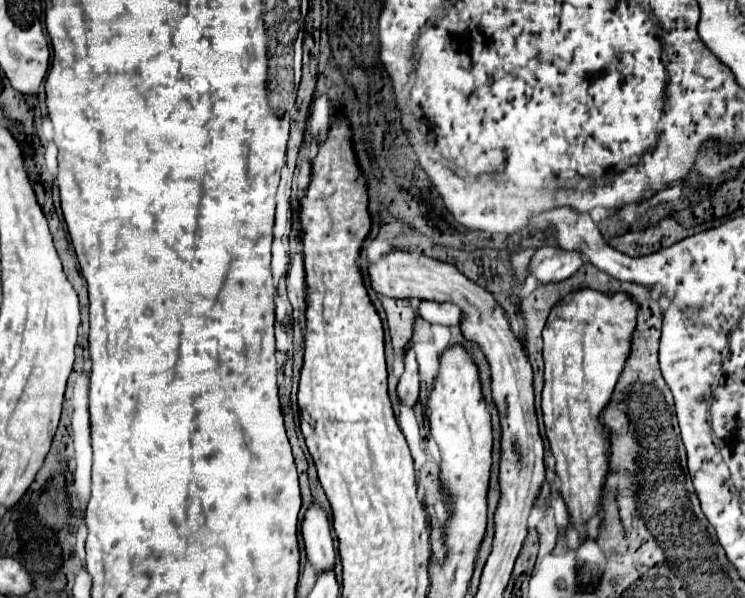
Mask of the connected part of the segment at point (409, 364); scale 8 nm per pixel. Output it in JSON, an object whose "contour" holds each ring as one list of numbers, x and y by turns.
{"contour":[[409,349,405,355,405,371,397,383,397,395,401,403,405,403,407,407,415,407,419,397,419,371,413,349]]}

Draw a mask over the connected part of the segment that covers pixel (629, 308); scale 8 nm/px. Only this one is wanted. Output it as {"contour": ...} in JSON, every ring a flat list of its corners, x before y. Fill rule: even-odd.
{"contour":[[579,289,551,309,543,329,545,387,541,407,545,433,557,463,561,497,569,507,573,527,583,537,587,535,587,521,599,513,601,487,607,475,609,443,599,419,629,355,635,317,637,309,625,293,605,295,593,289]]}

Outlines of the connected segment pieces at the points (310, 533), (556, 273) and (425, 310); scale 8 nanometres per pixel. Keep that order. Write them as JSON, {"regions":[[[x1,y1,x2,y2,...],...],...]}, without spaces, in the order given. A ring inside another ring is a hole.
{"regions":[[[315,505,305,513,301,535,305,541,307,561,315,567,315,573,323,573,325,569,333,569,335,565,335,547,331,539,331,527,327,513]],[[541,247,531,257,527,271,537,279,539,285,541,283,549,285,549,283,557,283,571,277,571,273,575,273,581,265,583,265,583,259,577,251]],[[419,301,419,315,429,323,439,325,459,325,461,309,453,303,437,303,437,301]]]}

